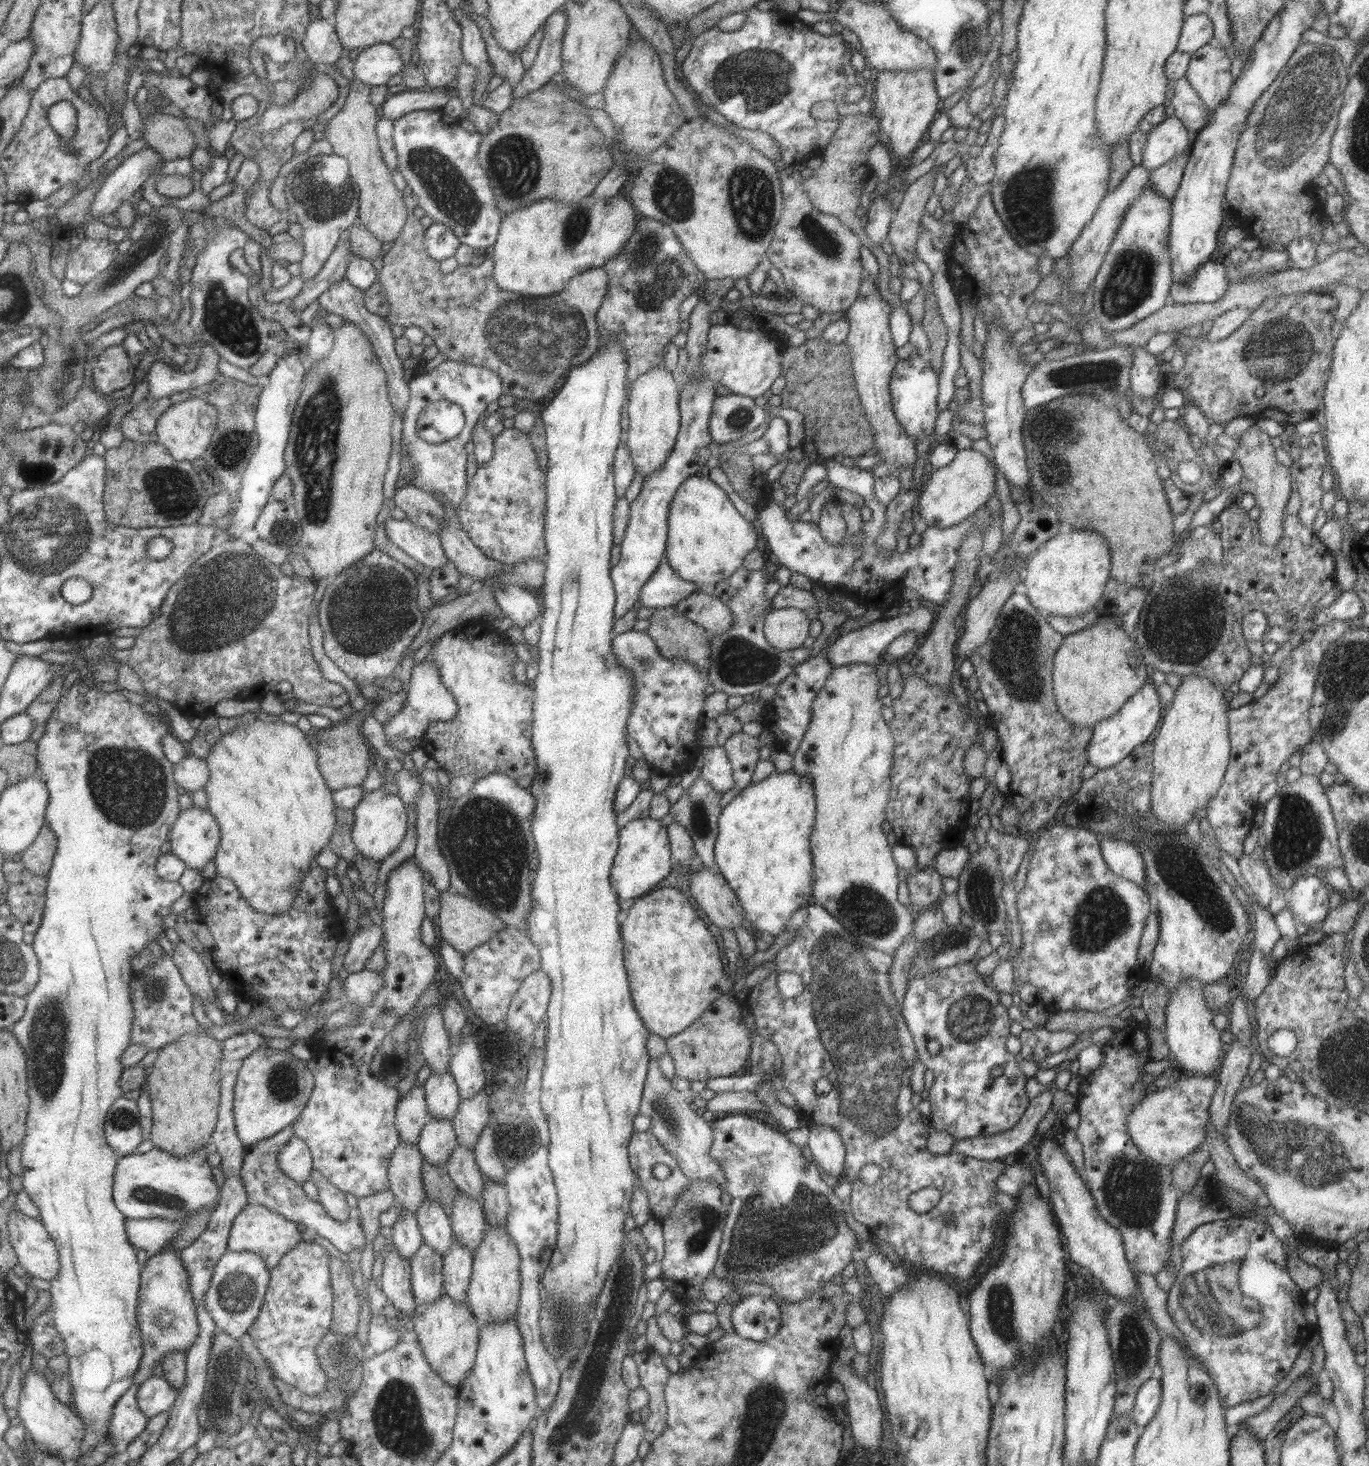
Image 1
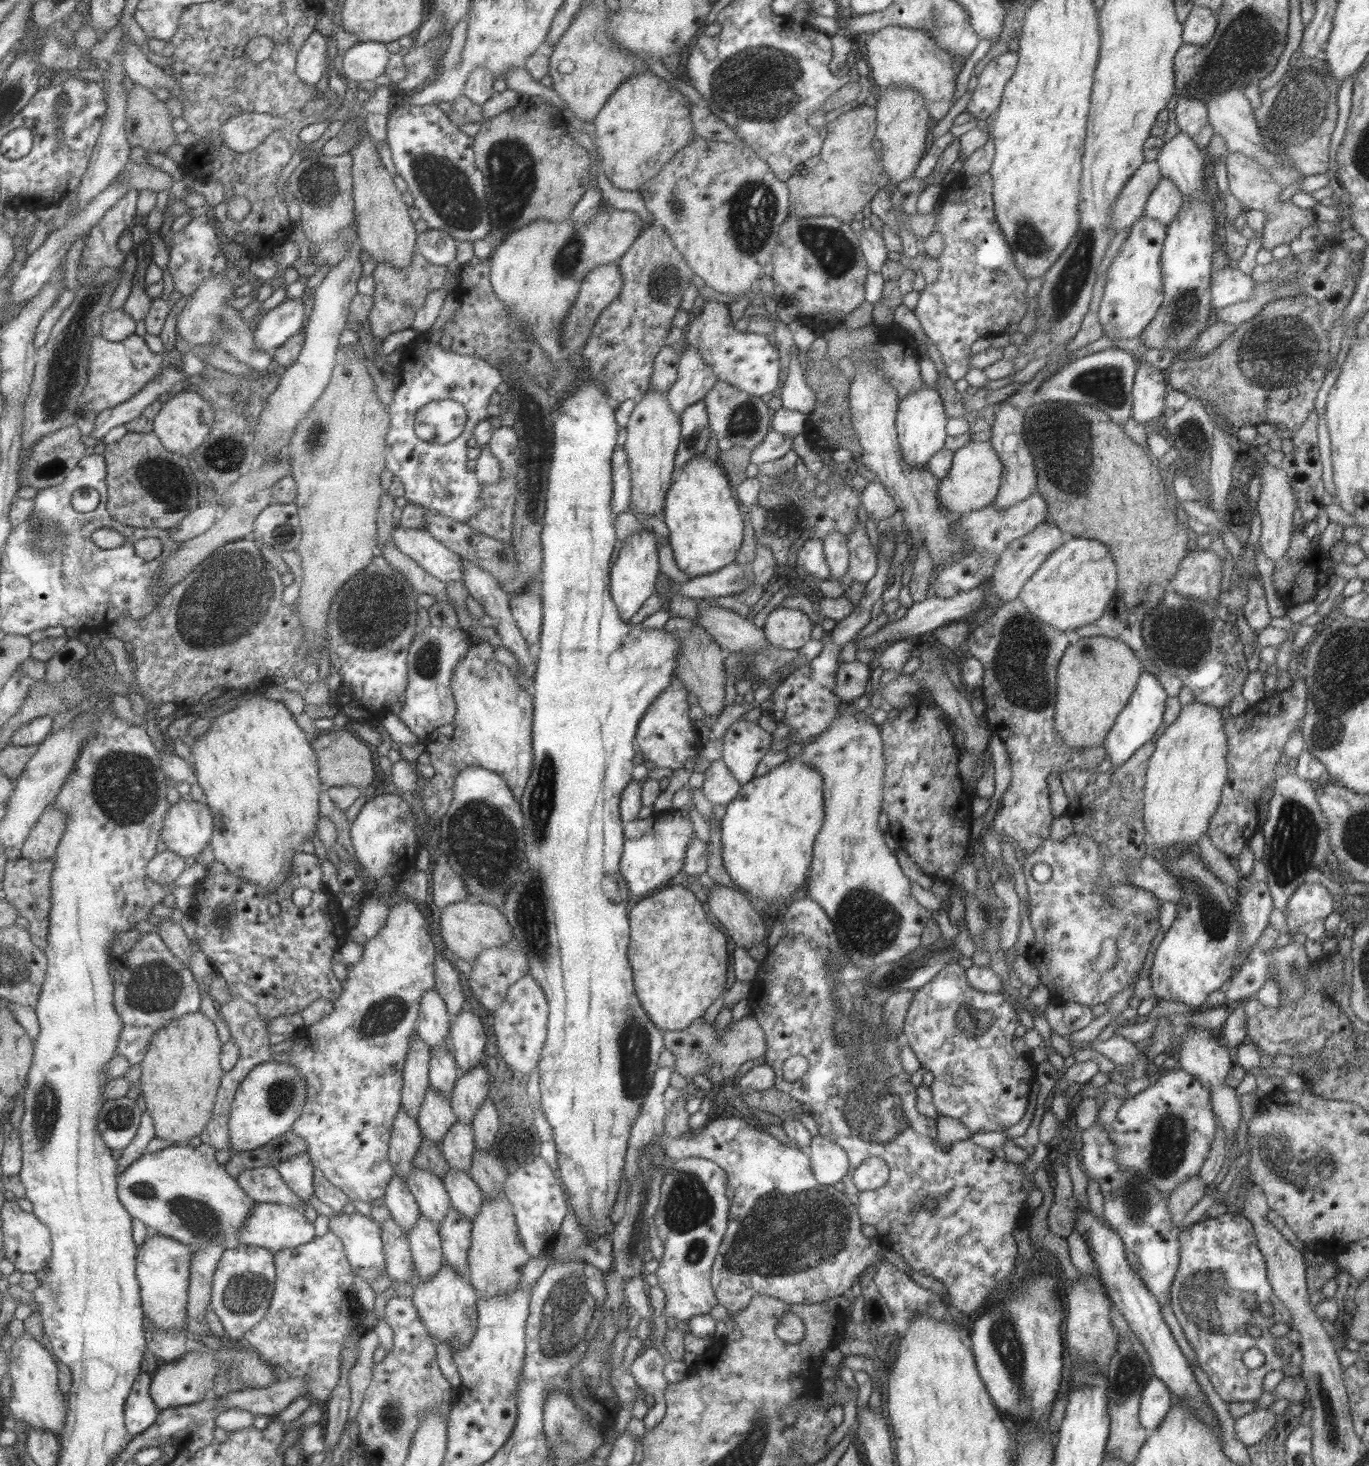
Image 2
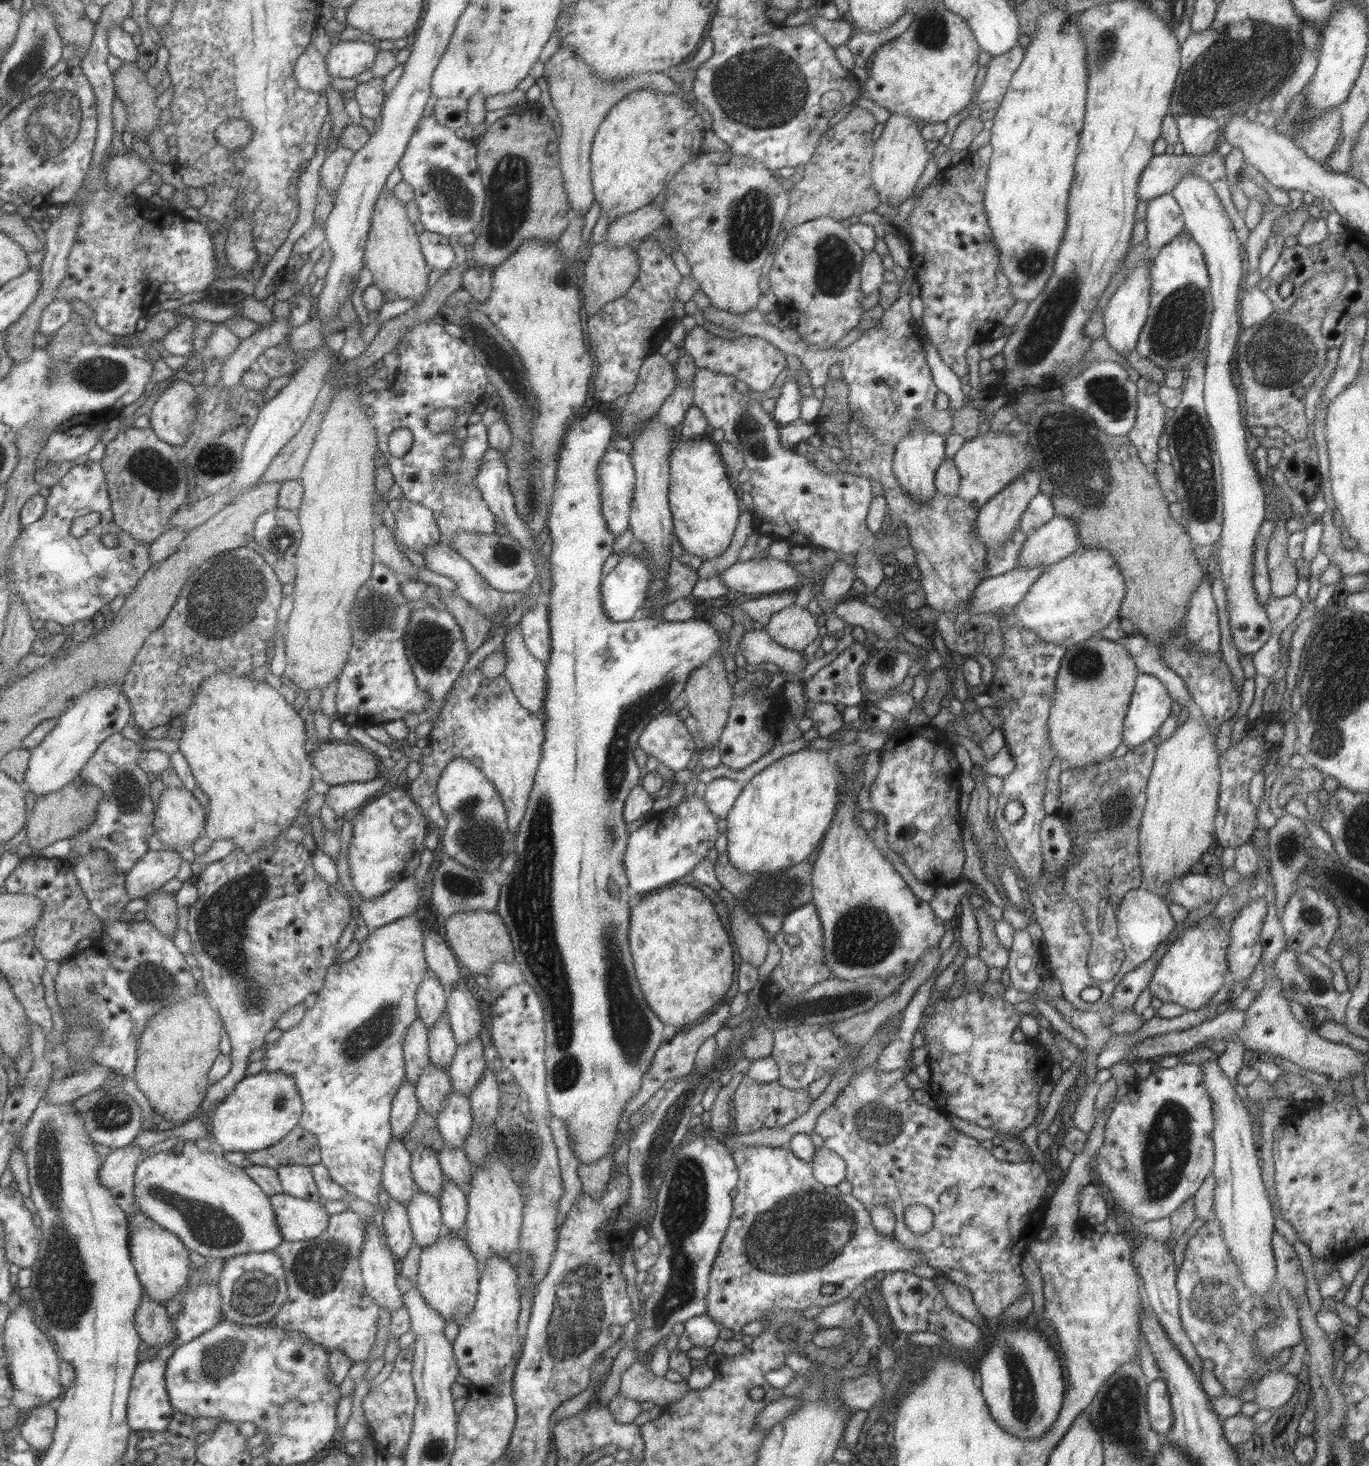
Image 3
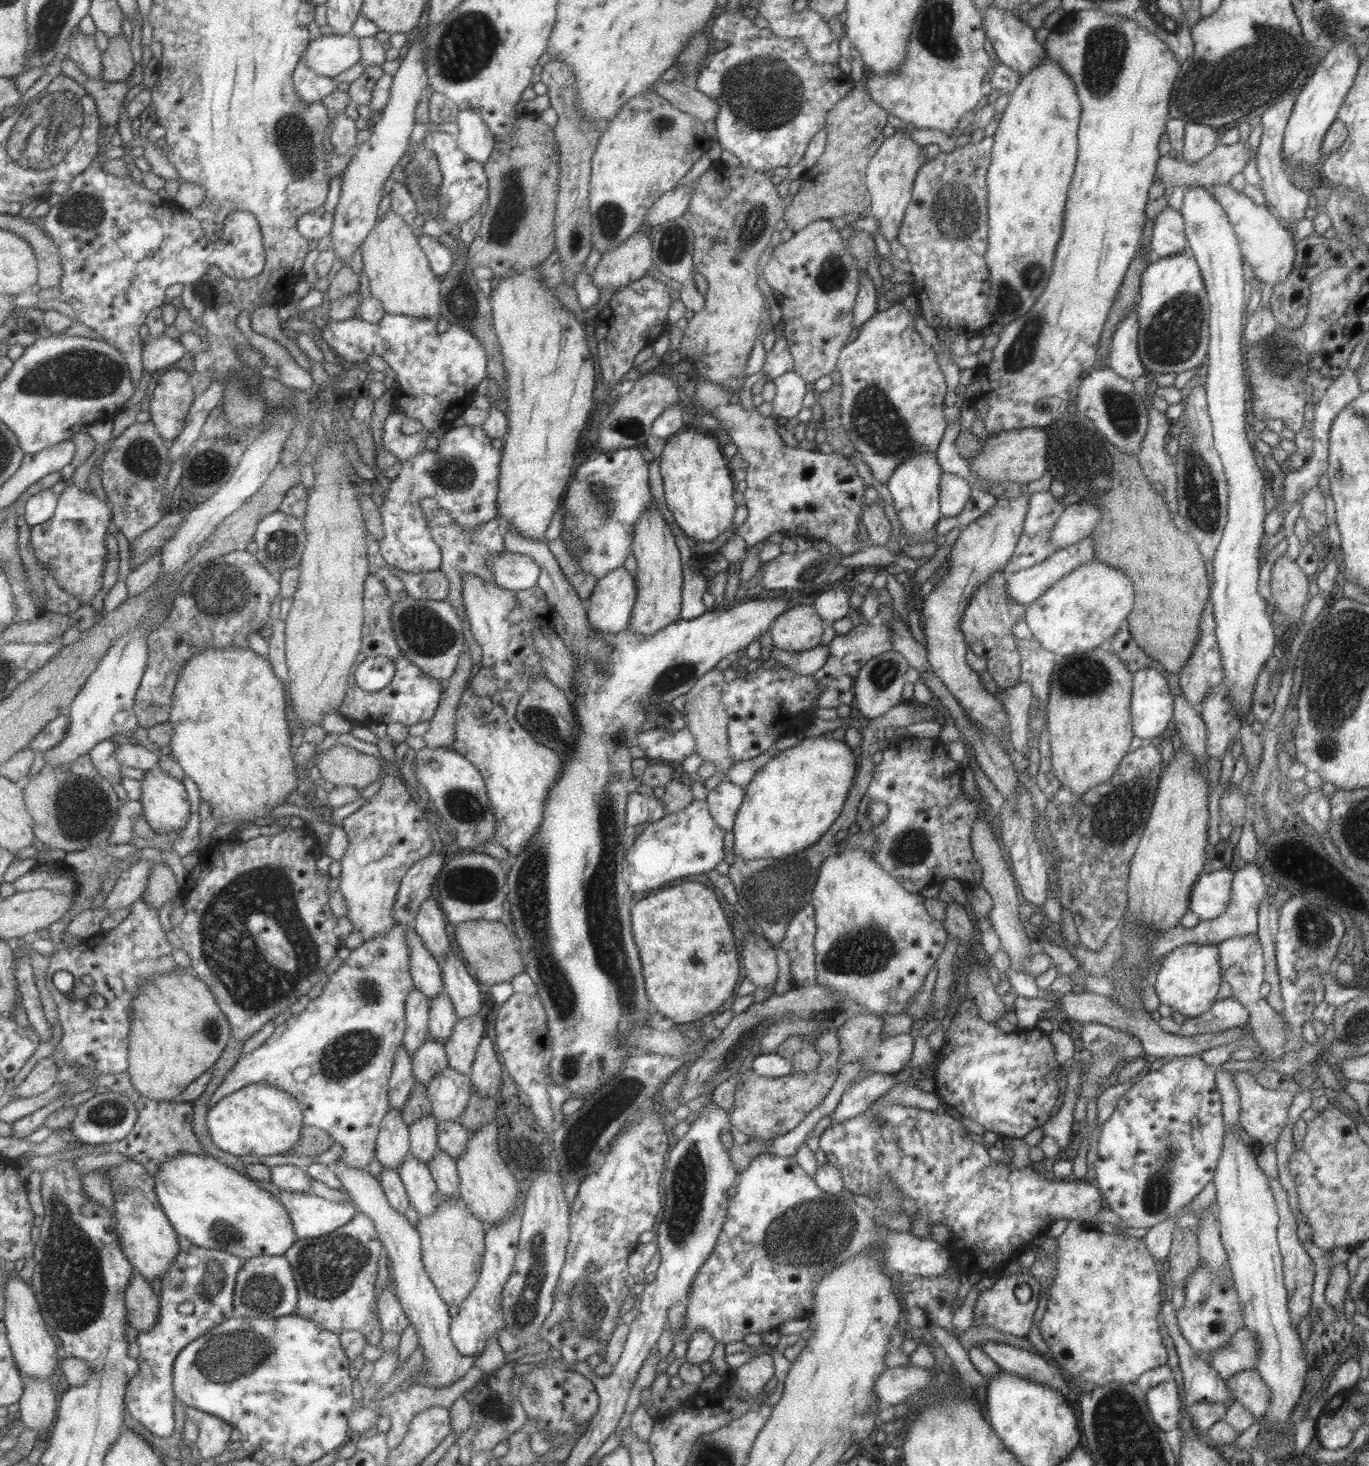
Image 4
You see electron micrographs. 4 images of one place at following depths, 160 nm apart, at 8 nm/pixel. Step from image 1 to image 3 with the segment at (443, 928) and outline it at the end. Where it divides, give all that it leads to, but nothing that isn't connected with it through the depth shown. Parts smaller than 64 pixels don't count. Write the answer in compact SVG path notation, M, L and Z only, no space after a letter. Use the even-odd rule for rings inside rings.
M483 909L456 912L445 918L445 938L463 972L473 972L486 976L490 964L497 961L514 961L512 942L501 917L493 911Z

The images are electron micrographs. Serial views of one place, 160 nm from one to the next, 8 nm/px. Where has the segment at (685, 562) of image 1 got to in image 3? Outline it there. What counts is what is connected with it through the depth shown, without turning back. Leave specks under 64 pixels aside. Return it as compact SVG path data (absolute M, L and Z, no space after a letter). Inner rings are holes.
M709 437L699 440L677 439L677 447L669 455L668 505L671 511L672 535L679 541L681 548L700 560L719 556L731 542L733 530L739 516L739 493L732 479L726 473L726 466L718 453L717 444Z

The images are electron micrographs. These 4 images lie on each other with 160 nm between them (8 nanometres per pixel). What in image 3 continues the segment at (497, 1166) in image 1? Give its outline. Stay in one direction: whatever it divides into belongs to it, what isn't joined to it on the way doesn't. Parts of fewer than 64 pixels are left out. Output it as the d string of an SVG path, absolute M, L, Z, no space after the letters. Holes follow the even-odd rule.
M489 1069L483 1070L483 1077L469 1095L472 1123L489 1125L498 1114L500 1090L495 1075Z

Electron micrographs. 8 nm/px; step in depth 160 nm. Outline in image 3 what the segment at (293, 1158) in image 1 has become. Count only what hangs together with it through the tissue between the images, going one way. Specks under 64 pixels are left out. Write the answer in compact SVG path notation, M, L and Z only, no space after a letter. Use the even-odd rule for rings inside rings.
M289 1164L276 1171L283 1193L301 1200L319 1201L320 1196L310 1166Z

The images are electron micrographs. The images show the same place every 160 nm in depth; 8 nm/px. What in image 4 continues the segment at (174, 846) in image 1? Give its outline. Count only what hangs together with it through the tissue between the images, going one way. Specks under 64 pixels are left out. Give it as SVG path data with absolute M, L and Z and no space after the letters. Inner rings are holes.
M153 765L141 780L142 816L156 834L182 830L190 820L191 804L183 783Z

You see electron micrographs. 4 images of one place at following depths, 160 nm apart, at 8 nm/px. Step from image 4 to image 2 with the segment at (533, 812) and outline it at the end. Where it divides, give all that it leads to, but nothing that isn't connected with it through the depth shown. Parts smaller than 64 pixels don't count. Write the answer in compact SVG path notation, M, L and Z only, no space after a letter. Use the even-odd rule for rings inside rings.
M472 644L463 660L459 660L453 668L449 686L454 696L456 713L449 724L439 726L427 734L427 753L431 756L430 765L434 768L434 775L422 783L419 794L428 820L439 820L448 809L452 799L452 786L454 778L460 770L468 766L477 766L495 772L502 776L510 788L511 794L519 800L523 794L533 764L531 745L533 698L529 690L513 678L511 671L500 665L493 658L493 649L487 649L489 644Z

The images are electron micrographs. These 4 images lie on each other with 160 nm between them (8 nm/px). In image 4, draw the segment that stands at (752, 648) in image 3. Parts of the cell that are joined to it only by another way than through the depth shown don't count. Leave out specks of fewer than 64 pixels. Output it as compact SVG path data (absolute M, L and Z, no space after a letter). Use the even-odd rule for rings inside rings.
M775 645L769 650L769 657L775 659L776 663L801 676L813 675L823 667L827 656L829 656L828 646L819 645L809 650L803 649L801 652L781 650Z

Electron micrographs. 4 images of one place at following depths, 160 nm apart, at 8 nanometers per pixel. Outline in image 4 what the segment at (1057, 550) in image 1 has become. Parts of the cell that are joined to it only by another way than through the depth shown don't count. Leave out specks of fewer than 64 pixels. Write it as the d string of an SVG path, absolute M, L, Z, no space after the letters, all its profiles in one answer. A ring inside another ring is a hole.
M1093 560L1079 564L1071 572L1056 580L1043 595L1026 606L1023 621L1031 631L1034 639L1043 649L1051 651L1055 656L1071 656L1081 654L1091 648L1106 646L1107 641L1126 622L1127 614L1133 610L1134 591L1128 576L1111 565Z

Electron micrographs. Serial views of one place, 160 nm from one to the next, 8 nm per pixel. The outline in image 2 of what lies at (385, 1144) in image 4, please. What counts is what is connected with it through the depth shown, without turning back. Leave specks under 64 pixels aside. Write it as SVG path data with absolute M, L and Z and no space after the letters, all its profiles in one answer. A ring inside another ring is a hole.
M393 1174L382 1198L395 1225L403 1233L411 1232L419 1217L419 1206L414 1201L414 1196L407 1190L405 1180Z

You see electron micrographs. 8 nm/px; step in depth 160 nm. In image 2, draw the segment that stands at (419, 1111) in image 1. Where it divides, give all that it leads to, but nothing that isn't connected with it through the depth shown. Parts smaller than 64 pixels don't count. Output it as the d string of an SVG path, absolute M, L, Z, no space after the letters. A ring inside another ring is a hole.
M415 1035L409 1043L402 1068L402 1088L400 1091L400 1108L416 1119L423 1096L428 1088L428 1062L431 1056L430 1046Z

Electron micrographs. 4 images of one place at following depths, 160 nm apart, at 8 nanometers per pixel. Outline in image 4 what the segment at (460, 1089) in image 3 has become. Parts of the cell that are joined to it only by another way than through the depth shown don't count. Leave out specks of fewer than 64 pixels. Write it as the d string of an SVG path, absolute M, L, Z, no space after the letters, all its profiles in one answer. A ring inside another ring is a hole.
M478 1012L457 1018L451 1036L444 1044L448 1066L463 1075L470 1073L477 1045L484 1035L483 1020Z

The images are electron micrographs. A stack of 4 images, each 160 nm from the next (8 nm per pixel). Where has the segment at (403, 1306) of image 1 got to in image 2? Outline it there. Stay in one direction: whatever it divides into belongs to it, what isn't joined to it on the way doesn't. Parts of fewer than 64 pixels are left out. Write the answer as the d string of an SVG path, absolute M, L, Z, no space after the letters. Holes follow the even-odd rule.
M389 1216L389 1219L380 1224L380 1237L386 1276L391 1282L409 1283L414 1272L407 1233L401 1232Z

